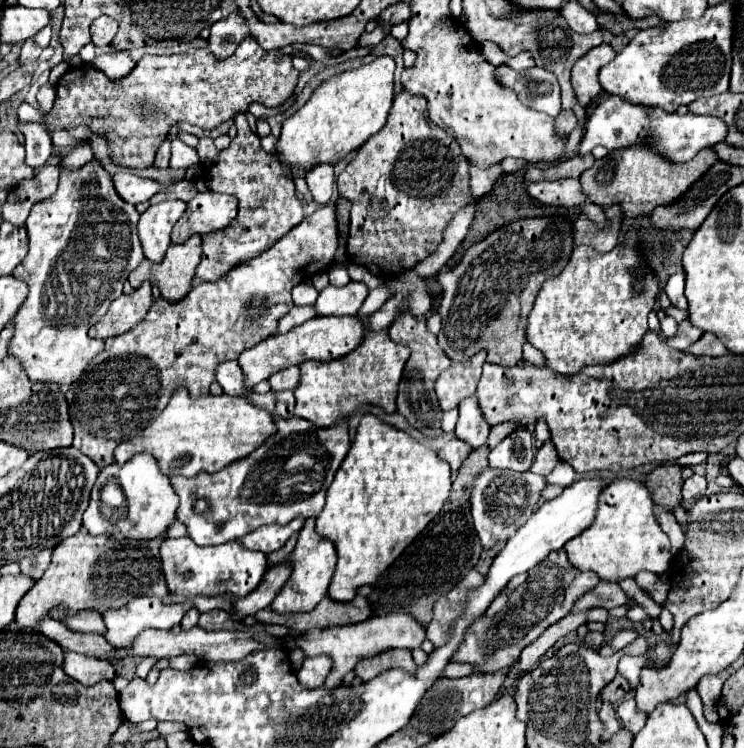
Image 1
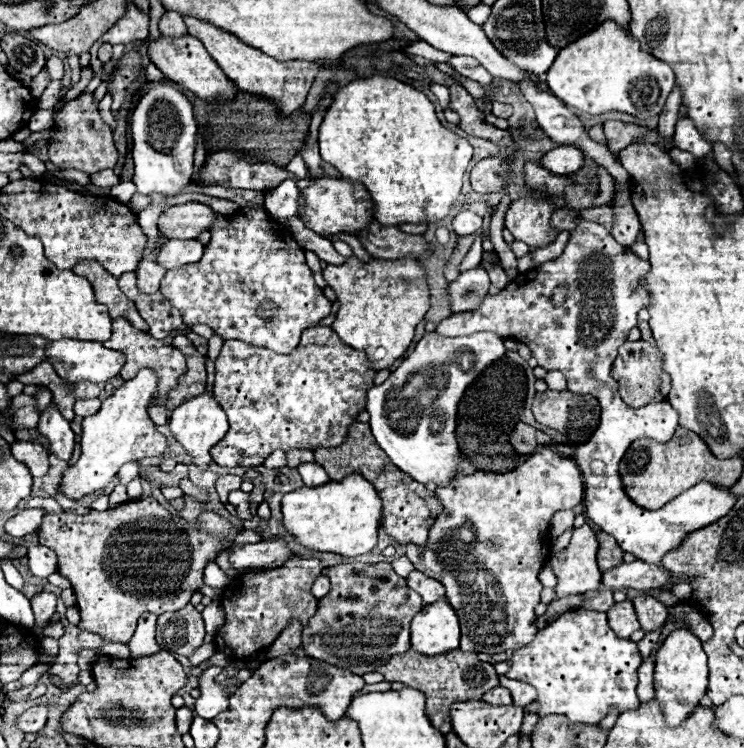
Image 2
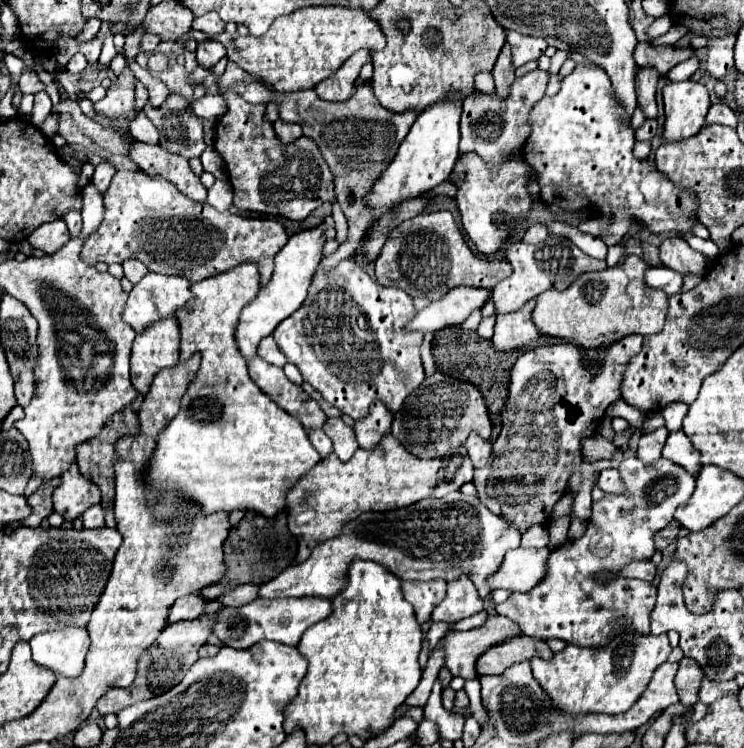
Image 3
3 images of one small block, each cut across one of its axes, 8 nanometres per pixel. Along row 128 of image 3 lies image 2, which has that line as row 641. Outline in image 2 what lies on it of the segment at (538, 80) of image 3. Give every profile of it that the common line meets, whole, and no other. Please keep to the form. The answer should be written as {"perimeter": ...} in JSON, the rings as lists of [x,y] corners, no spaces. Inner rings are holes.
{"perimeter":[[[542,448],[512,472],[476,472],[474,476],[456,476],[456,480],[448,486],[438,486],[436,494],[442,500],[444,512],[430,528],[426,548],[408,544],[406,558],[414,564],[416,570],[444,584],[446,598],[460,618],[460,650],[500,654],[508,648],[526,646],[530,640],[534,640],[538,632],[532,622],[536,618],[534,608],[540,602],[542,590],[542,584],[538,582],[538,572],[548,558],[546,532],[550,518],[558,510],[572,510],[576,504],[582,502],[584,496],[582,474],[576,462],[572,458],[560,456],[552,448]]]}

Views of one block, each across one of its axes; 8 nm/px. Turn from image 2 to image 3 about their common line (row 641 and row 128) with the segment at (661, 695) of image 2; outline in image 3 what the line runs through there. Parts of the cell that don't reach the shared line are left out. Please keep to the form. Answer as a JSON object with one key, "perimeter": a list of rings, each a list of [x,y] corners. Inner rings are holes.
{"perimeter":[[[668,82],[662,90],[664,96],[664,138],[682,140],[700,132],[706,112],[710,108],[708,90],[702,82]]]}

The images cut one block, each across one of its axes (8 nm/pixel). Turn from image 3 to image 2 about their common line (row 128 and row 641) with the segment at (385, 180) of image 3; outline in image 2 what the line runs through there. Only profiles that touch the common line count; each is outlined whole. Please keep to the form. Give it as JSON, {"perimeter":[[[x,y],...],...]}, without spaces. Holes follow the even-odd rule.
{"perimeter":[[[446,600],[424,606],[410,628],[410,648],[418,654],[438,656],[456,650],[460,644],[460,624]]]}

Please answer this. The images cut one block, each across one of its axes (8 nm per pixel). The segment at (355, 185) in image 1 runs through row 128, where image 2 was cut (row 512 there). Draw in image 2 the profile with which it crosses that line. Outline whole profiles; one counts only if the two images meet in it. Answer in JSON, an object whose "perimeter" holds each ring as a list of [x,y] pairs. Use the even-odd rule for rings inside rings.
{"perimeter":[[[354,422],[348,428],[346,440],[336,446],[336,448],[316,448],[314,458],[322,468],[326,468],[328,476],[332,482],[340,482],[346,478],[346,474],[358,472],[364,476],[368,482],[374,484],[380,500],[382,500],[382,516],[380,516],[380,526],[384,532],[394,538],[396,544],[416,544],[416,546],[426,546],[428,532],[434,526],[434,520],[442,514],[442,504],[438,496],[428,490],[424,484],[418,484],[412,476],[402,472],[392,464],[392,460],[382,452],[370,432],[368,424]]]}

